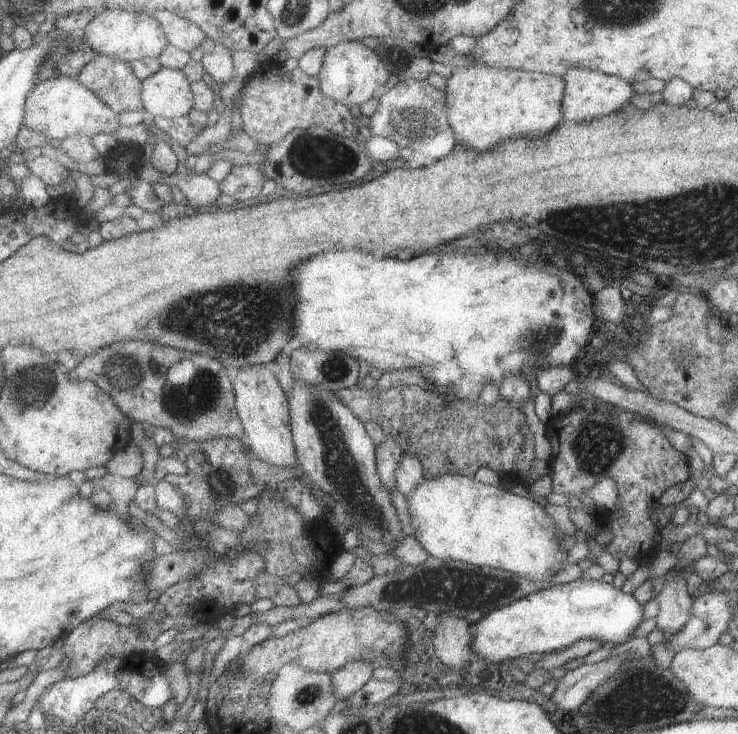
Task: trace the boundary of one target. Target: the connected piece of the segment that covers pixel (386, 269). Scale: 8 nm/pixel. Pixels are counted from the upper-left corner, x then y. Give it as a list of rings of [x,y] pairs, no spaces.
[[[479,248],[477,254],[425,254],[425,256],[413,258],[411,262],[403,262],[397,258],[377,260],[373,254],[365,254],[363,250],[325,252],[313,260],[305,260],[305,264],[299,264],[299,270],[295,270],[293,276],[295,276],[293,284],[299,290],[299,300],[301,300],[301,302],[297,302],[297,308],[299,308],[297,316],[293,316],[293,338],[291,338],[299,341],[297,348],[346,352],[358,361],[374,366],[384,376],[391,370],[416,368],[422,373],[424,379],[434,386],[434,390],[440,393],[439,396],[447,400],[478,401],[479,392],[483,392],[483,385],[493,381],[501,386],[504,378],[511,373],[520,376],[527,382],[534,400],[534,412],[543,424],[551,416],[550,398],[537,391],[536,372],[539,369],[557,365],[569,366],[569,362],[575,356],[575,350],[587,345],[593,334],[591,324],[595,318],[592,311],[592,295],[583,288],[579,278],[575,278],[572,271],[559,270],[556,266],[551,266],[551,263],[545,264],[541,260],[537,260],[533,264],[519,264],[511,256],[495,256],[495,254],[489,254],[485,248]]]

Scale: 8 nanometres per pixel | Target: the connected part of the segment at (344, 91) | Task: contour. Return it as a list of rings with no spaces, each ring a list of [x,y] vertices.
[[[343,41],[328,47],[319,78],[322,91],[328,99],[346,104],[350,108],[353,104],[361,106],[367,100],[379,97],[381,86],[385,86],[391,75],[391,69],[375,49],[364,46],[360,41]]]

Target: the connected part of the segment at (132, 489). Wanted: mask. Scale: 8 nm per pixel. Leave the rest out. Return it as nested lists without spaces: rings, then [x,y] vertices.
[[[107,474],[101,478],[94,479],[92,482],[94,488],[106,491],[113,499],[113,506],[117,512],[121,512],[121,516],[130,514],[131,502],[134,502],[135,494],[138,494],[137,482],[132,478],[123,478]]]

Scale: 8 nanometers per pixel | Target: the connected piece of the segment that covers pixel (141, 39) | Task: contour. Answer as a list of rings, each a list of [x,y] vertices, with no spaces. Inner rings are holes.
[[[122,8],[107,9],[97,12],[90,21],[85,22],[83,28],[88,43],[99,55],[123,59],[130,63],[145,57],[158,59],[170,44],[163,25],[151,13],[126,11]]]

